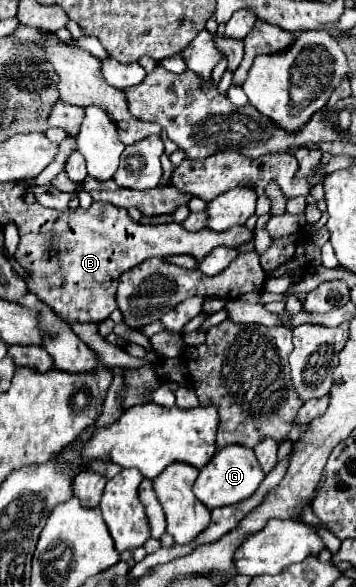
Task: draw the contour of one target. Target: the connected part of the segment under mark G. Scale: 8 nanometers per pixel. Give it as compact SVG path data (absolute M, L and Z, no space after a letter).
M227 445L225 449L217 451L217 455L209 461L209 465L205 465L199 471L199 477L193 485L193 493L209 509L235 505L235 503L251 497L263 479L265 479L265 471L257 463L253 449L243 447L243 445Z

